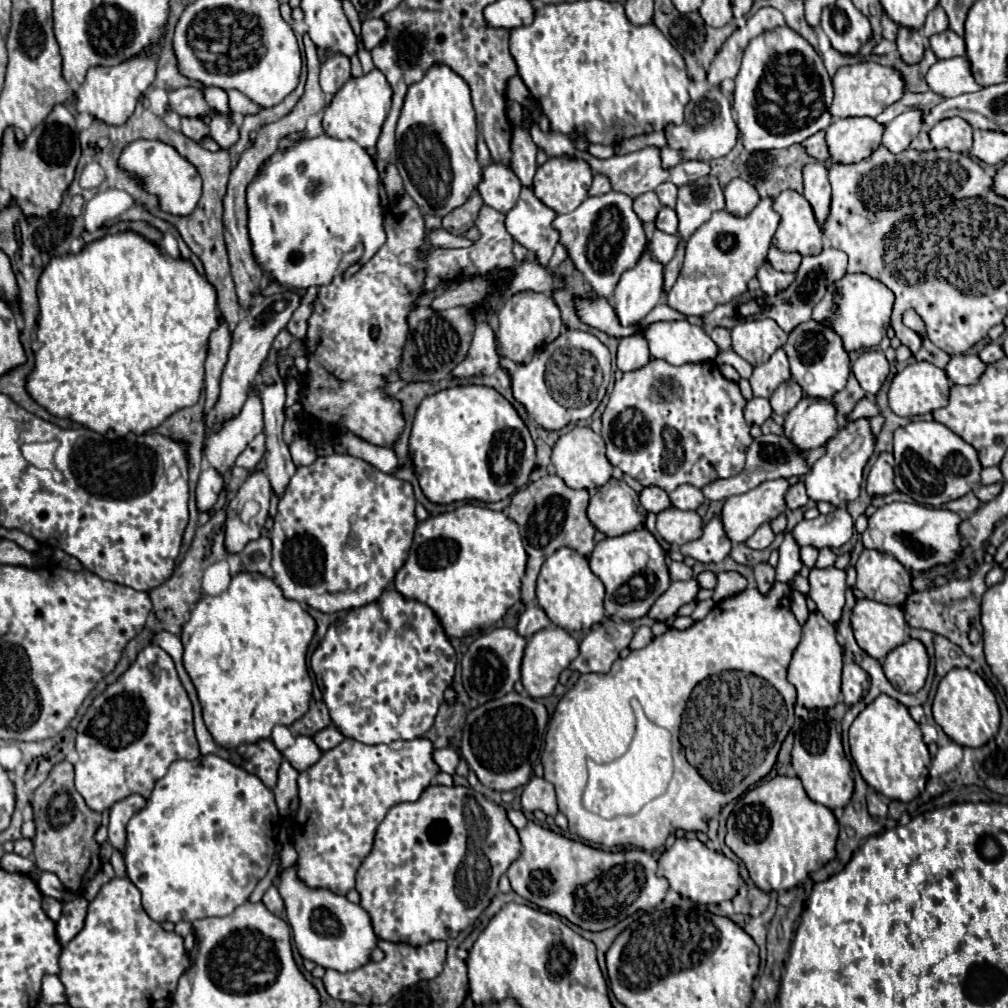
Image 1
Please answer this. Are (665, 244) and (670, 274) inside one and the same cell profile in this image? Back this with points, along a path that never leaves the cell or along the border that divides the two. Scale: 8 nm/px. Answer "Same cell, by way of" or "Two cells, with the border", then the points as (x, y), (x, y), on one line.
Two cells, with the border (664, 267), (666, 267), (669, 264), (669, 261), (672, 261), (672, 258), (676, 255), (676, 250), (678, 249), (679, 243), (682, 242)

